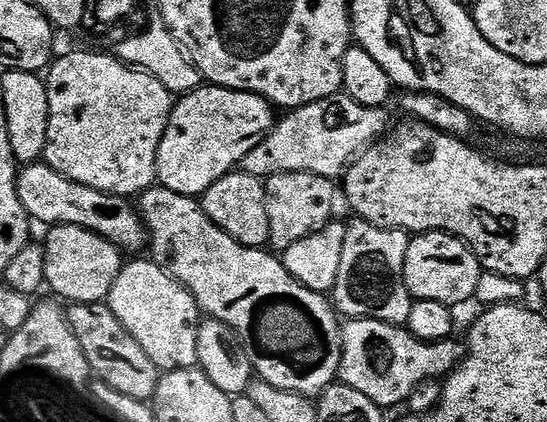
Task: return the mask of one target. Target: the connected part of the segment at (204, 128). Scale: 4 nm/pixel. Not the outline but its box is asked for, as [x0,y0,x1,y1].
[156,85,278,197]

